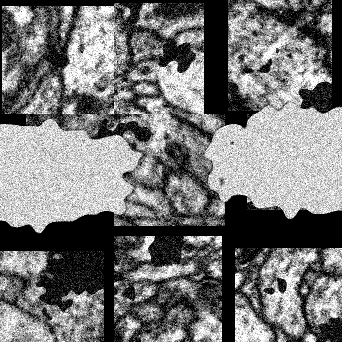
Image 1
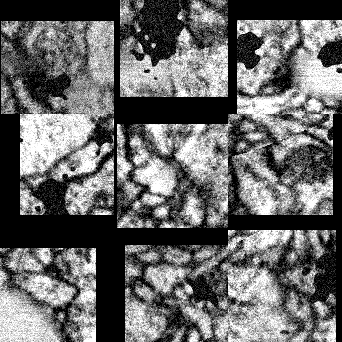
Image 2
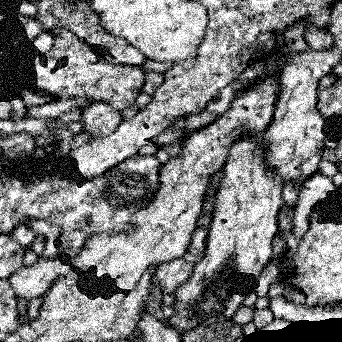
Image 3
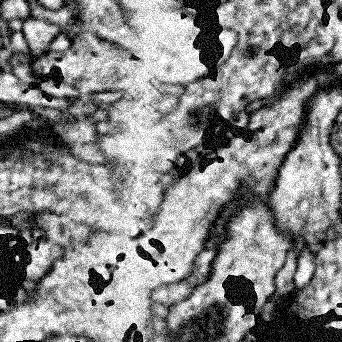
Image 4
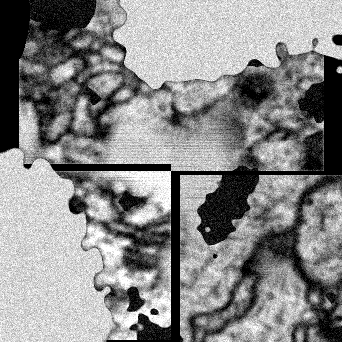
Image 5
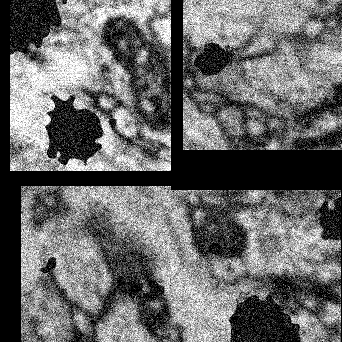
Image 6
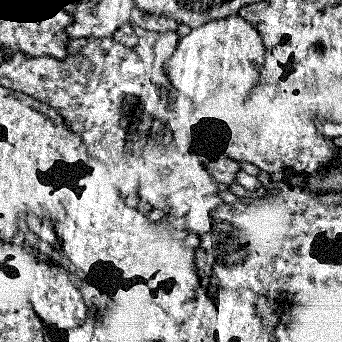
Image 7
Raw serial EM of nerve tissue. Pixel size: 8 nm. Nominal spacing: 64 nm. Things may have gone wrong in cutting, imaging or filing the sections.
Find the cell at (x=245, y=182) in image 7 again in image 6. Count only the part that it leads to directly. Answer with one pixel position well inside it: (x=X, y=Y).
(x=254, y=128)

